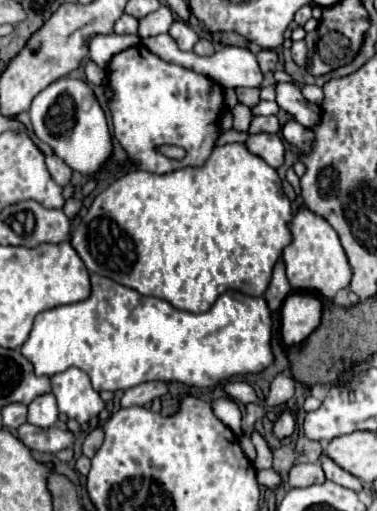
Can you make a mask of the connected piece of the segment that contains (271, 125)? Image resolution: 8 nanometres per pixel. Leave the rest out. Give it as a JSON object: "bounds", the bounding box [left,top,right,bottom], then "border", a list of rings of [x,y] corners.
{"bounds":[248,116,280,134],"border":[[[254,116],[248,134],[260,134],[260,132],[268,132],[268,134],[278,134],[280,132],[280,122],[276,116]]]}

